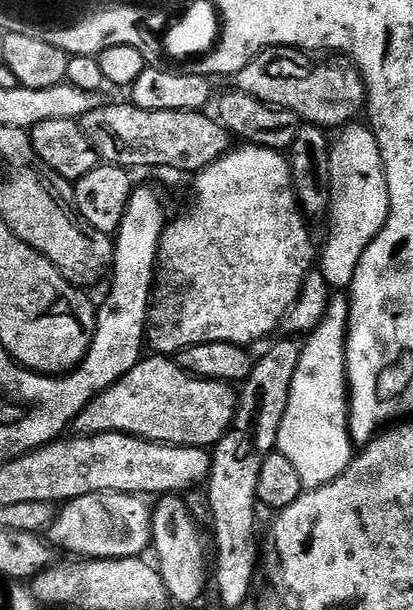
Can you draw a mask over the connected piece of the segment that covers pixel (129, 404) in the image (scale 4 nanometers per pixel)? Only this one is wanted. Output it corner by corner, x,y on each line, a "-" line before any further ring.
147,356
80,412
73,430
79,436
117,432
174,446
213,448
231,427
237,407
237,390
232,383
196,378
170,357

